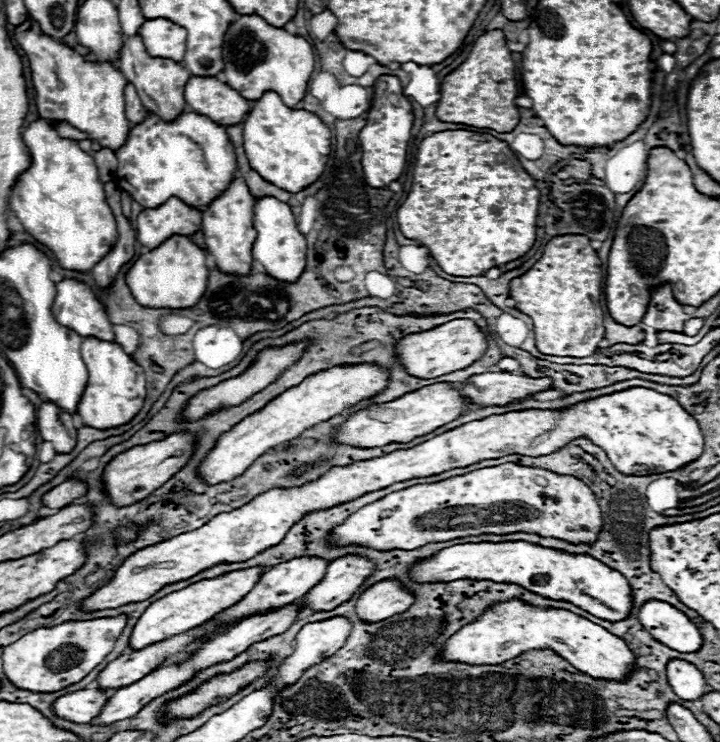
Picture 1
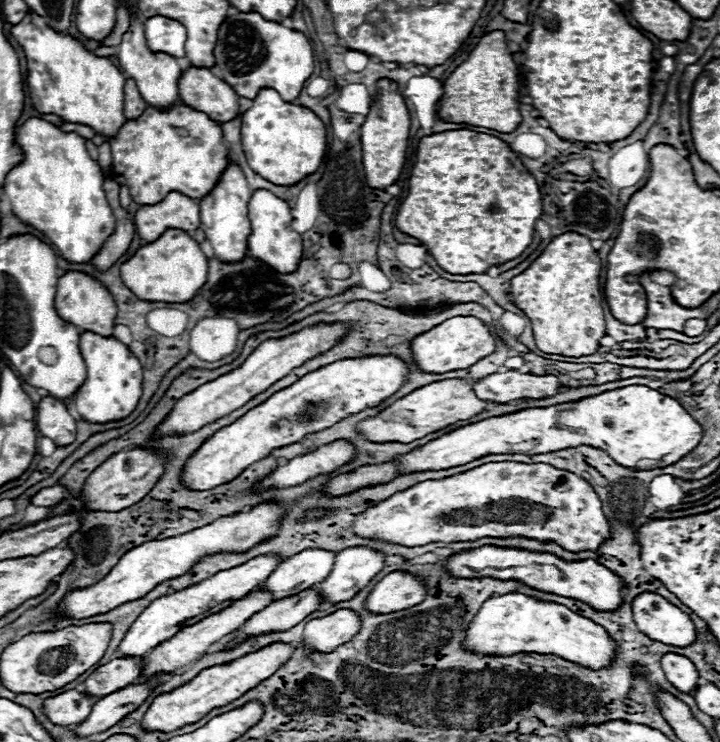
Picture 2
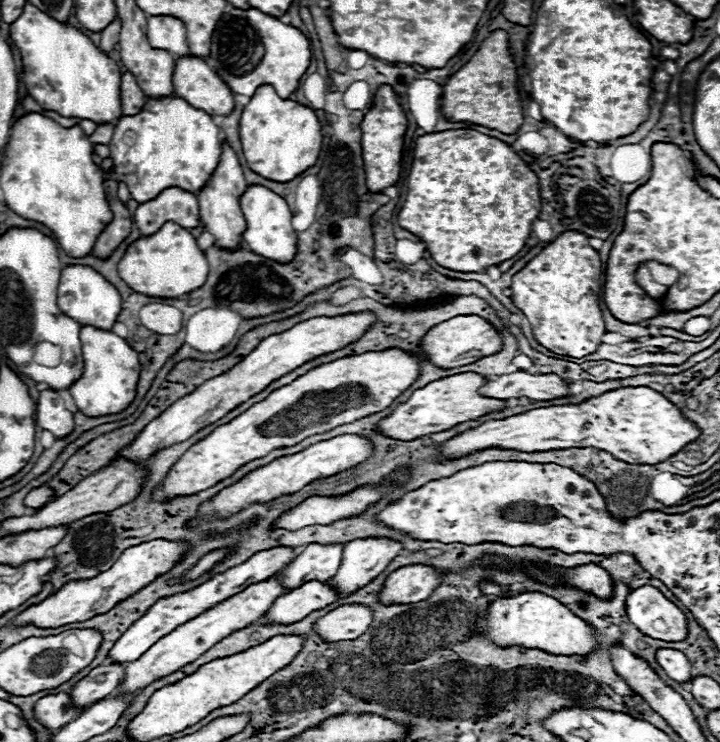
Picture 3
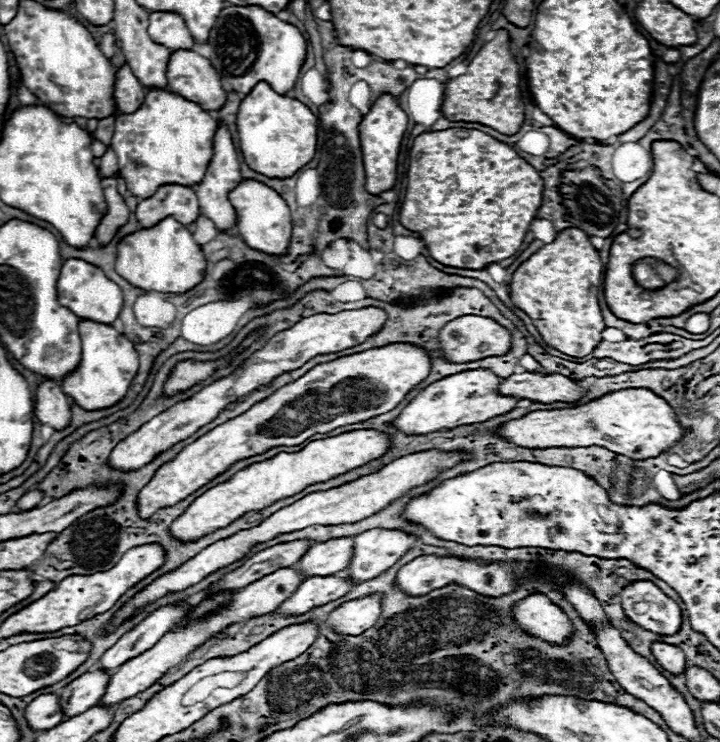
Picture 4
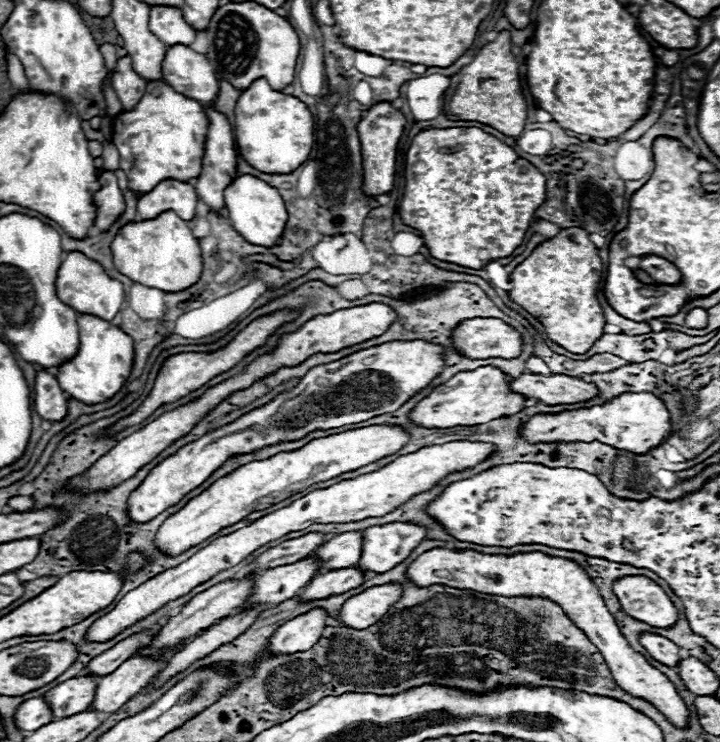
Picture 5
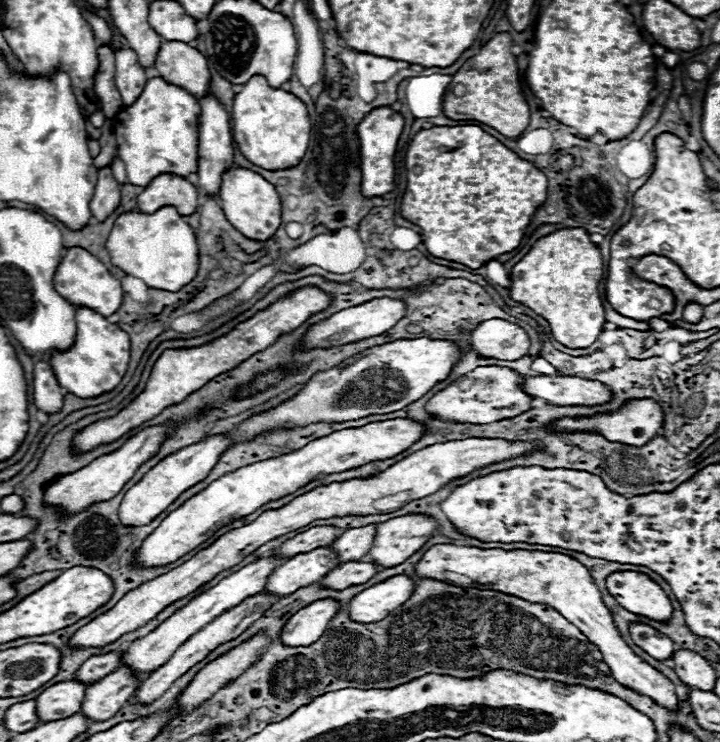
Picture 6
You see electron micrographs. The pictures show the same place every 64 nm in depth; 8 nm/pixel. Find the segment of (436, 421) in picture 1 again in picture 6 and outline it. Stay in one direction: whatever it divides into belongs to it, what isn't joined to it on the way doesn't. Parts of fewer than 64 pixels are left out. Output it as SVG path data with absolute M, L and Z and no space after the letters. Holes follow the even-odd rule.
M480 366L458 380L454 380L448 388L436 392L424 406L426 414L432 420L440 422L470 422L470 424L488 424L492 420L504 420L518 416L526 410L530 410L532 396L522 392L518 388L520 374L512 372L510 368L500 368L500 366Z

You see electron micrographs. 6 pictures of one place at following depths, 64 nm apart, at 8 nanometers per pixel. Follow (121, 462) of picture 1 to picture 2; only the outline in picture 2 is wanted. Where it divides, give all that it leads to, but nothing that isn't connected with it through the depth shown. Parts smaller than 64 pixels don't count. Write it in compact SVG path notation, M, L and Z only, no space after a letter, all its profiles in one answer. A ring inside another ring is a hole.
M132 448L132 450L116 452L100 468L96 468L86 480L84 486L86 506L92 510L118 512L122 508L140 502L164 474L164 462L166 462L164 454L158 454L154 448Z

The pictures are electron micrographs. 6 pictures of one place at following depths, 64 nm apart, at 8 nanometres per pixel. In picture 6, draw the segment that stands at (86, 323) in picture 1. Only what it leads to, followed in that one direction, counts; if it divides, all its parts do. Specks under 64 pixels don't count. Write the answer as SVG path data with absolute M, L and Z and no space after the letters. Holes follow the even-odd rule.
M70 248L66 252L66 256L62 258L62 262L56 270L56 276L54 276L54 288L70 304L86 306L102 316L114 314L122 306L122 300L124 300L122 282L118 278L114 278L100 260L96 260L90 252L86 252L82 248Z

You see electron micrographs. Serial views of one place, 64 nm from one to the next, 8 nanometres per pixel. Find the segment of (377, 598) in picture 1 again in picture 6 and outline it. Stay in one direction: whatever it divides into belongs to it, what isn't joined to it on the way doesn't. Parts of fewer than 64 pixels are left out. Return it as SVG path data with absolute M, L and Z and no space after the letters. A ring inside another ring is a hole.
M436 544L432 546L416 564L418 578L432 578L440 582L448 582L462 588L480 588L480 590L496 590L502 594L520 596L522 600L532 600L540 604L552 604L568 622L576 624L590 642L594 642L612 676L622 686L650 696L656 704L678 710L678 696L674 692L674 684L656 668L646 664L640 656L632 652L632 648L620 636L610 610L602 602L602 594L588 574L588 570L574 558L552 552L528 552L528 550L482 550L474 546L454 546L454 544Z

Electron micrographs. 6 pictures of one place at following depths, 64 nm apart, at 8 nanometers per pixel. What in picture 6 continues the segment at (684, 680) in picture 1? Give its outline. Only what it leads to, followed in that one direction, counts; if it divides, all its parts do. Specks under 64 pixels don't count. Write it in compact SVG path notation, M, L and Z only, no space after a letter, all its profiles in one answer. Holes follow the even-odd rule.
M632 624L630 626L630 636L636 646L640 646L644 652L648 652L656 660L668 660L674 654L674 642L660 634L658 630L646 626L646 624Z

